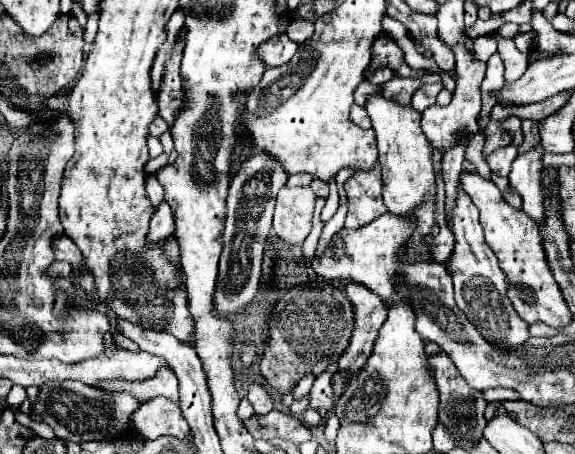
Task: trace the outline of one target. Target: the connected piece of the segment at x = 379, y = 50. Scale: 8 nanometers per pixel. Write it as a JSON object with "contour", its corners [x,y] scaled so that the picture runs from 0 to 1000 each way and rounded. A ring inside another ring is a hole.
{"contour":[[[663,73],[652,90],[649,90],[649,130],[645,143],[638,148],[638,156],[659,156],[677,148],[690,170],[732,170],[739,165],[739,152],[718,152],[708,143],[704,134],[704,117],[697,112],[697,104],[687,95],[687,86],[677,73]]]}

